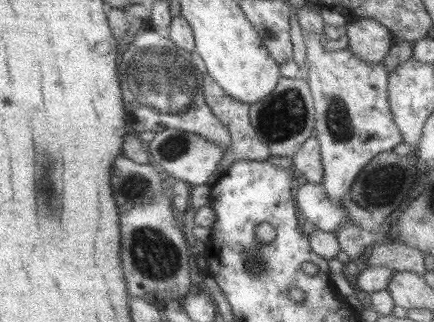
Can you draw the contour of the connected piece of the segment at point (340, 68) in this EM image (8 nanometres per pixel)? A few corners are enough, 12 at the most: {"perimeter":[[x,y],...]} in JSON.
{"perimeter":[[302,32],[323,193],[401,142],[388,72]]}

